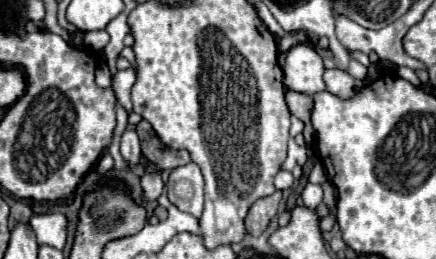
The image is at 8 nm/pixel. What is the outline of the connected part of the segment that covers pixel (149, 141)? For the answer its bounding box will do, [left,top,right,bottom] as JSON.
[136,120,190,170]

